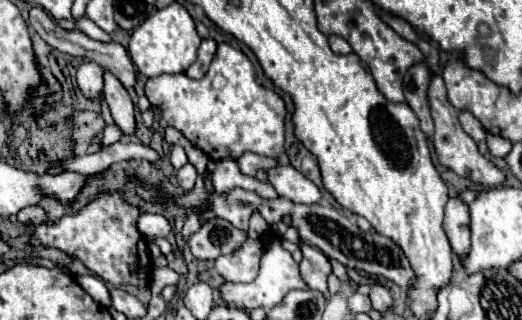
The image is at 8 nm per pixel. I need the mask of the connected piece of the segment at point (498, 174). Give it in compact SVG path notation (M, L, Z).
M433 76L431 82L429 82L429 88L427 88L427 100L429 100L429 106L431 106L431 116L433 116L433 122L435 122L435 136L433 136L433 146L435 146L435 154L437 154L437 160L441 166L453 170L455 174L463 176L463 178L469 178L473 180L475 184L481 184L485 188L493 188L497 184L503 182L503 172L493 166L485 156L479 154L477 150L477 144L471 140L471 136L467 136L457 120L457 110L449 104L447 100L447 90L445 90L445 84L443 84L443 78L441 76Z

